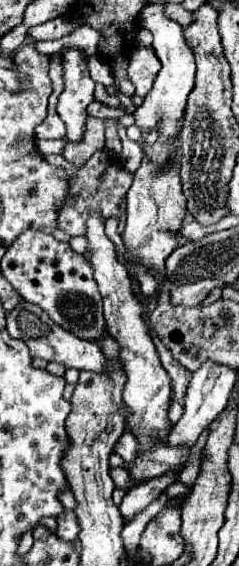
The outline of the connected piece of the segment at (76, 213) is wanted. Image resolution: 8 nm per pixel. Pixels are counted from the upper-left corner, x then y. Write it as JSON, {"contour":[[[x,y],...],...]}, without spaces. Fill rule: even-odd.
{"contour":[[[97,150],[83,166],[75,166],[73,162],[65,160],[63,156],[45,156],[45,162],[63,168],[69,176],[67,184],[67,198],[59,206],[59,218],[57,218],[57,228],[67,232],[69,236],[79,236],[87,232],[87,218],[91,214],[103,214],[103,218],[121,218],[121,202],[133,182],[133,174],[119,162],[117,158],[113,160],[105,150]]]}

